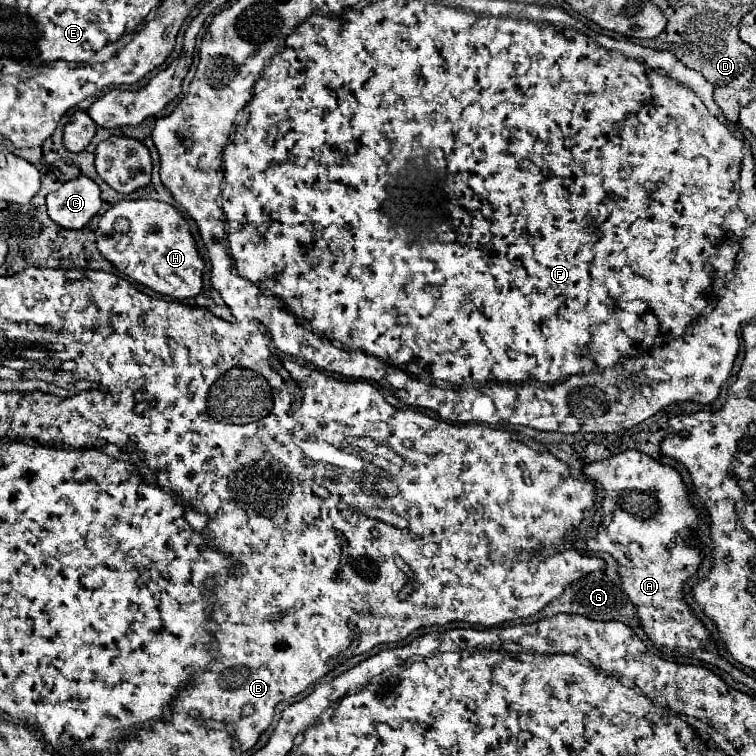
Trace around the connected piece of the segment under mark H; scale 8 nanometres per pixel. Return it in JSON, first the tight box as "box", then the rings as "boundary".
{"box":[96,199,204,299],"boundary":[[[138,199],[112,205],[96,229],[98,251],[124,275],[162,295],[176,299],[196,297],[202,289],[204,261],[196,249],[186,219],[168,203]]]}

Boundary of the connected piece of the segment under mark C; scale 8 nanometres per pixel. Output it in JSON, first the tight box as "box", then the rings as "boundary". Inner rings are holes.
{"box":[46,175,100,229],"boundary":[[[80,175],[46,197],[48,215],[64,229],[82,229],[100,211],[100,187]]]}

